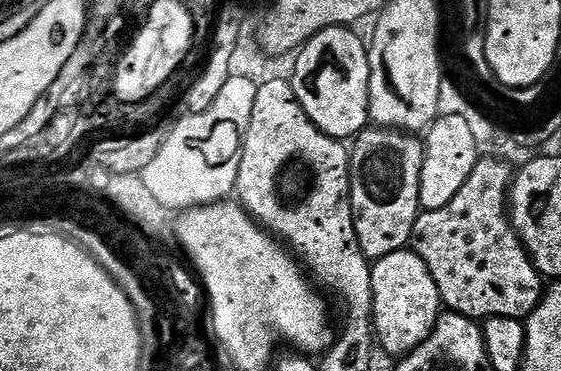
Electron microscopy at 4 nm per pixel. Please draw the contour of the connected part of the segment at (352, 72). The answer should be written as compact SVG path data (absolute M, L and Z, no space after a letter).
M331 26L304 43L295 55L296 67L290 73L290 81L294 88L294 96L298 104L310 116L310 120L322 133L331 138L351 140L366 129L368 117L368 97L370 96L370 60L365 39L355 34L355 29L346 26Z

